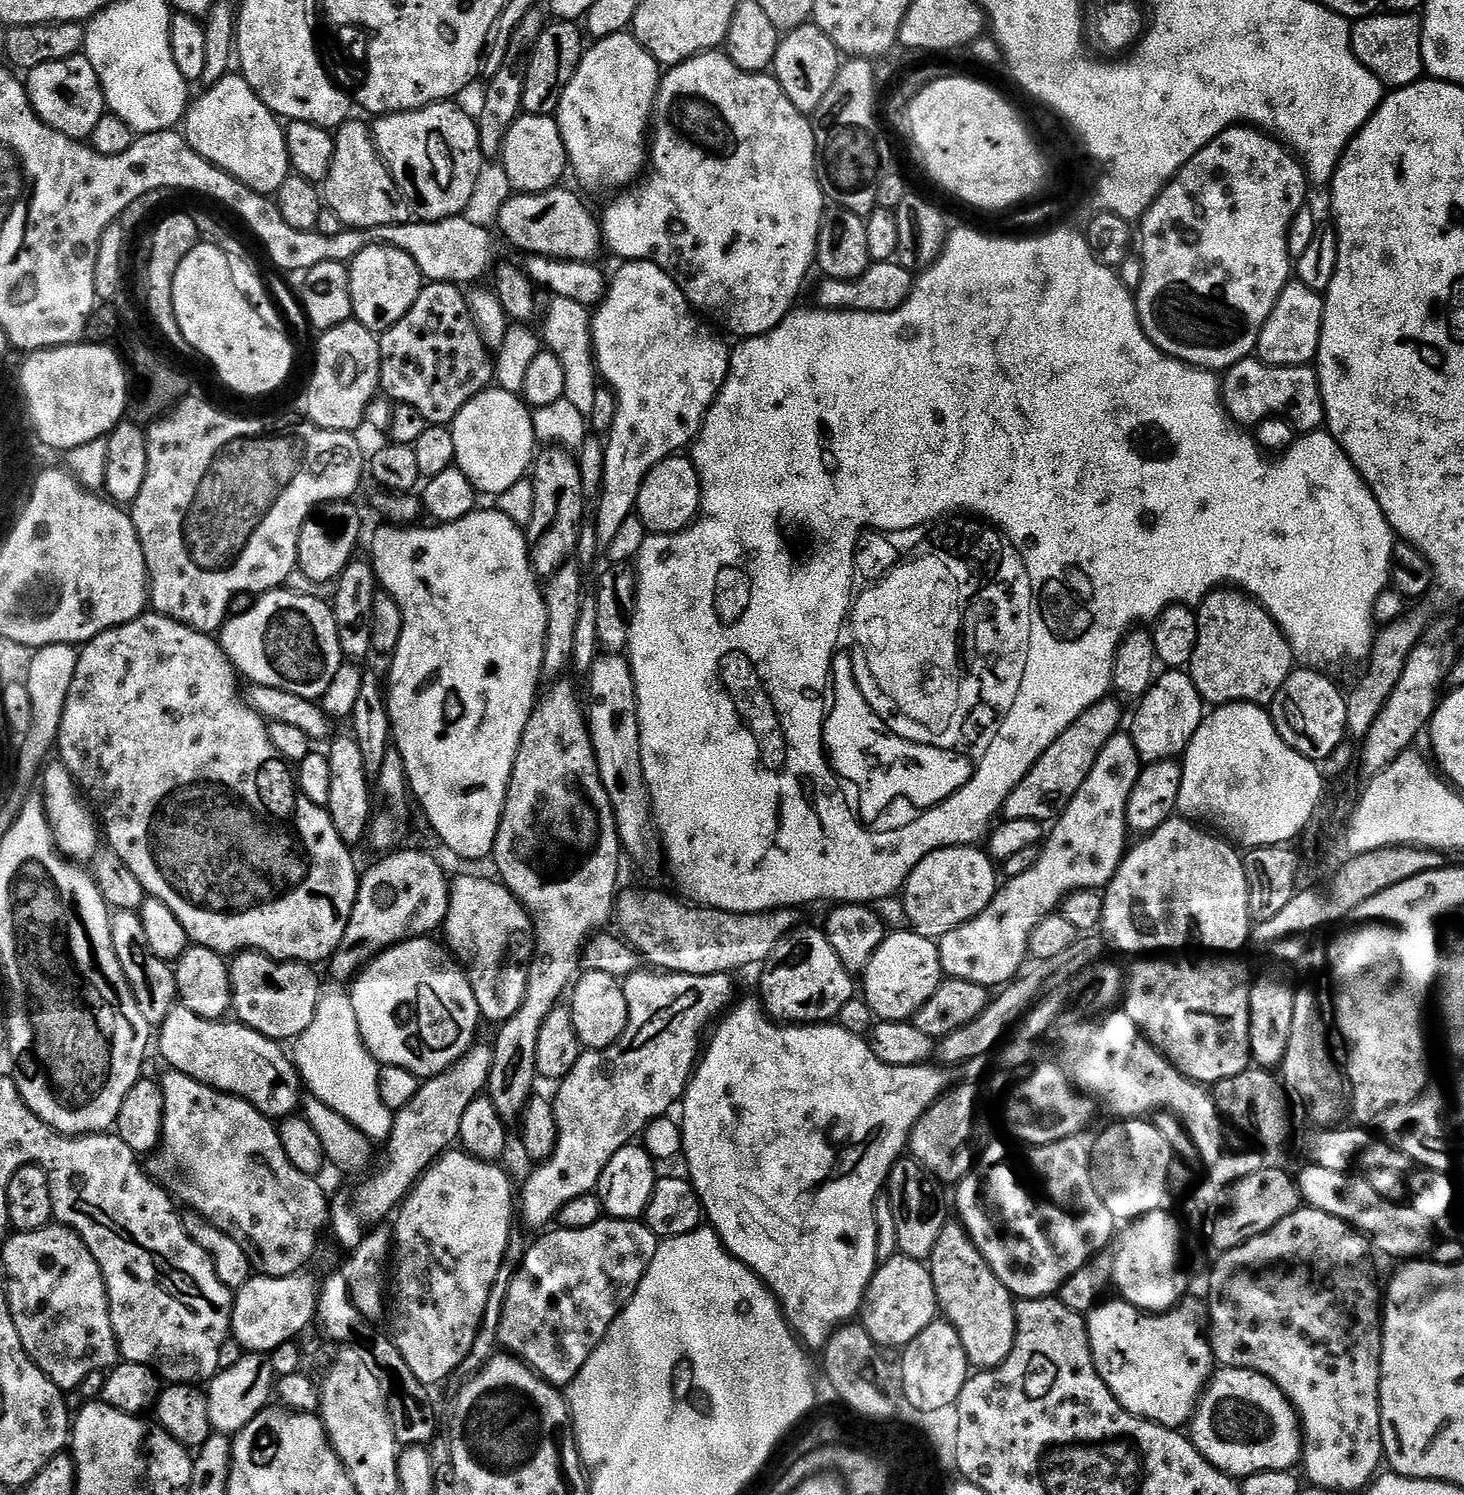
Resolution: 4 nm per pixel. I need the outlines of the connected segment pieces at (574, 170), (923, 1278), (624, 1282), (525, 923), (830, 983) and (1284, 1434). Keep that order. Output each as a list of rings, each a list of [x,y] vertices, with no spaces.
[[[627,31],[595,41],[585,51],[554,119],[566,146],[571,175],[576,175],[586,191],[619,193],[624,190],[619,188],[641,179],[650,156],[650,121],[661,79],[661,65]]]
[[[899,1254],[883,1261],[872,1276],[864,1295],[864,1306],[858,1316],[862,1327],[881,1349],[903,1349],[938,1316],[936,1291],[929,1265]]]
[[[601,1218],[594,1226],[586,1226],[582,1230],[557,1227],[555,1231],[545,1231],[543,1234],[540,1234],[545,1234],[545,1236],[540,1236],[533,1244],[531,1241],[527,1245],[524,1260],[520,1263],[520,1268],[514,1274],[509,1289],[506,1291],[504,1309],[501,1311],[498,1344],[501,1349],[507,1350],[511,1355],[523,1360],[533,1372],[538,1373],[539,1376],[543,1376],[549,1384],[567,1386],[580,1373],[582,1366],[586,1366],[590,1354],[594,1354],[594,1350],[598,1350],[598,1346],[606,1338],[610,1326],[619,1318],[620,1311],[634,1298],[634,1294],[638,1290],[638,1286],[642,1282],[642,1278],[646,1274],[646,1270],[656,1253],[658,1237],[648,1229],[647,1224],[640,1220],[613,1220],[611,1218]]]
[[[460,876],[456,881],[451,881],[448,913],[444,918],[442,933],[448,939],[447,951],[455,957],[464,975],[468,977],[481,1017],[485,1021],[493,1020],[493,1025],[499,1026],[524,1005],[528,965],[536,951],[536,933],[528,909],[503,883],[493,880],[483,880],[480,876]]]
[[[819,927],[802,928],[789,932],[780,941],[779,946],[768,955],[768,965],[760,976],[758,1000],[773,1021],[787,1022],[792,1026],[827,1024],[835,1021],[839,1017],[842,1006],[846,1006],[846,1002],[854,999],[858,992],[858,984],[857,981],[856,984],[852,981],[855,980],[853,973],[848,972],[846,966],[842,966],[842,962],[838,962],[838,954],[834,954],[834,946],[830,946],[823,931]]]
[[[1221,1367],[1219,1371],[1213,1375],[1198,1407],[1195,1416],[1190,1421],[1190,1439],[1196,1448],[1205,1458],[1212,1463],[1220,1472],[1227,1472],[1233,1478],[1243,1478],[1245,1476],[1253,1476],[1259,1472],[1287,1472],[1295,1469],[1301,1463],[1302,1453],[1304,1451],[1305,1435],[1302,1431],[1302,1425],[1299,1416],[1296,1415],[1296,1407],[1286,1398],[1286,1394],[1282,1394],[1282,1390],[1278,1390],[1278,1386],[1270,1378],[1266,1378],[1257,1372],[1251,1372],[1245,1368],[1225,1368]]]

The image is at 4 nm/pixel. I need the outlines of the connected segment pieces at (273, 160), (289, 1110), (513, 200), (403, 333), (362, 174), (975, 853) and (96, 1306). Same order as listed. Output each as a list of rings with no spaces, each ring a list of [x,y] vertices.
[[[239,74],[226,75],[203,91],[189,103],[182,121],[184,139],[206,162],[218,166],[250,190],[271,197],[290,175],[284,128],[276,113],[260,101]]]
[[[173,1006],[164,1023],[159,1025],[160,1056],[174,1072],[181,1072],[219,1092],[229,1092],[240,1100],[250,1102],[273,1122],[279,1122],[295,1113],[302,1104],[302,1081],[295,1063],[283,1052],[281,1045],[269,1036],[263,1036],[242,1023],[213,1022],[194,1014],[194,1010],[183,1006]]]
[[[557,186],[550,191],[517,193],[507,200],[497,217],[507,240],[524,254],[591,263],[602,250],[602,228],[585,204],[570,190]]]
[[[435,282],[425,283],[421,288],[418,298],[414,302],[414,306],[410,306],[410,310],[400,321],[398,321],[393,328],[388,329],[379,337],[380,342],[380,392],[383,395],[389,396],[389,401],[412,406],[424,419],[425,425],[428,426],[448,426],[451,425],[452,420],[458,415],[459,411],[472,398],[487,389],[494,380],[494,356],[487,345],[484,344],[480,337],[479,326],[476,325],[475,318],[472,315],[472,306],[469,297],[463,296],[461,289],[455,284],[437,284]]]
[[[356,119],[345,120],[334,132],[332,161],[322,181],[322,199],[327,211],[338,214],[345,229],[367,230],[409,223],[409,206],[380,157],[373,129]]]
[[[976,846],[937,848],[908,875],[902,889],[904,912],[908,915],[911,931],[919,936],[939,938],[950,930],[967,924],[995,898],[998,891],[998,868],[987,851]]]
[[[59,1222],[47,1224],[44,1228],[38,1230],[30,1230],[29,1232],[11,1233],[12,1237],[4,1244],[4,1272],[8,1282],[8,1305],[10,1306],[10,1314],[14,1318],[14,1326],[18,1330],[18,1338],[22,1338],[22,1346],[26,1350],[26,1354],[38,1366],[38,1370],[42,1370],[42,1374],[46,1374],[46,1378],[50,1378],[50,1382],[54,1382],[54,1386],[58,1386],[61,1392],[65,1394],[75,1393],[82,1382],[86,1382],[86,1378],[90,1378],[90,1374],[95,1372],[107,1373],[109,1370],[121,1363],[120,1343],[116,1341],[114,1334],[114,1326],[110,1322],[110,1306],[108,1305],[108,1287],[104,1281],[102,1270],[98,1266],[98,1262],[94,1258],[94,1254],[90,1254],[90,1250],[86,1246],[86,1242],[72,1228],[66,1228]]]

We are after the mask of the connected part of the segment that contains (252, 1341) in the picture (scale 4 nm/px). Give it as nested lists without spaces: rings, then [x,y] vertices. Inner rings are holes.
[[[256,1274],[235,1289],[231,1335],[248,1352],[271,1354],[287,1340],[296,1340],[308,1323],[317,1319],[318,1284],[308,1274],[266,1276]]]

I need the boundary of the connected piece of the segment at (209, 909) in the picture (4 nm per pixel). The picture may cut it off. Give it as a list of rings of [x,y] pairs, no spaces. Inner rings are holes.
[[[145,614],[89,640],[79,649],[79,654],[80,661],[74,670],[74,682],[70,682],[70,694],[60,723],[58,753],[83,795],[104,811],[102,832],[110,851],[130,866],[130,871],[137,876],[138,882],[142,882],[151,899],[166,902],[166,906],[174,910],[174,918],[182,922],[182,930],[186,930],[193,945],[221,954],[239,954],[245,950],[263,952],[274,960],[309,966],[319,965],[319,960],[327,961],[342,942],[342,934],[346,934],[360,889],[360,876],[352,861],[353,849],[344,844],[334,830],[328,809],[319,808],[300,793],[289,761],[283,760],[270,742],[264,717],[248,703],[242,692],[240,696],[236,667],[220,647],[219,639],[165,616]]]

